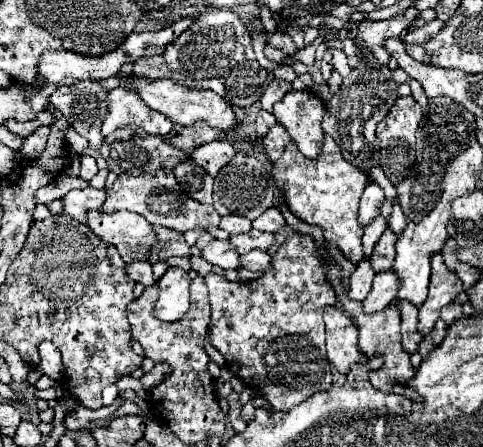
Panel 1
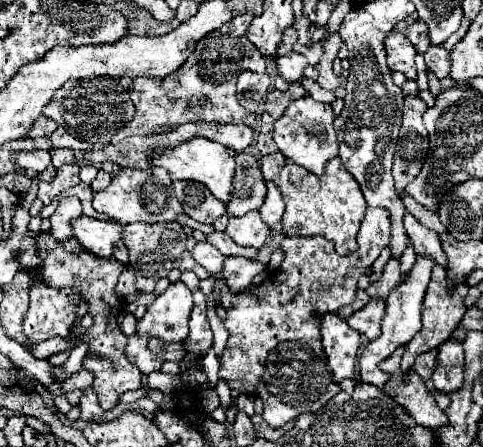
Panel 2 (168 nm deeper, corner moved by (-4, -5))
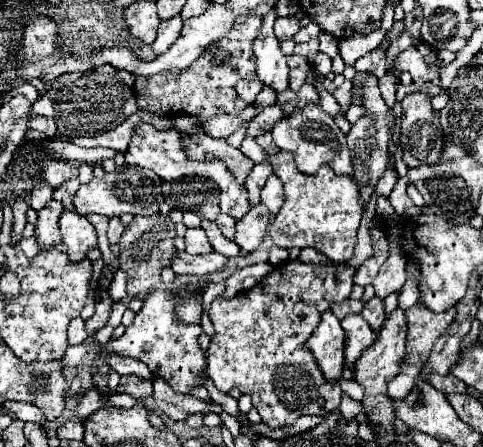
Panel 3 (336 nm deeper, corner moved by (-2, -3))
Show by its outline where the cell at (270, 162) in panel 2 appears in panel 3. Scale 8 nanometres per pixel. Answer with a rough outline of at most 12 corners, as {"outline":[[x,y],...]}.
{"outline":[[267,159],[249,173],[245,187],[251,205],[259,203],[265,181],[273,173]]}

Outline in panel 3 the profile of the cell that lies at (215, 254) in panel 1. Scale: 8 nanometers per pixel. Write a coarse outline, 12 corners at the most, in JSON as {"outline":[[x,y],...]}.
{"outline":[[201,227],[187,229],[185,249],[191,255],[211,253],[213,247]]}

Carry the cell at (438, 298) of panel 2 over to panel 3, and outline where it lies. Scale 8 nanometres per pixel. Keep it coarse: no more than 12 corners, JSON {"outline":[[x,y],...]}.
{"outline":[[417,301],[407,315],[401,375],[391,399],[405,399],[431,347],[455,321],[457,309],[435,313]]}

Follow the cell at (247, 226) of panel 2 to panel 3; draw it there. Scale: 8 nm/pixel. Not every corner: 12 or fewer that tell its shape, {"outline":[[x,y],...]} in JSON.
{"outline":[[251,205],[235,223],[235,243],[247,253],[263,243],[267,207]]}

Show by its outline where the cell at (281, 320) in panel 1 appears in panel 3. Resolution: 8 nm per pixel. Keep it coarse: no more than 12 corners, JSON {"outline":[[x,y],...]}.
{"outline":[[277,265],[215,299],[207,373],[271,429],[327,415],[305,347],[355,267]]}

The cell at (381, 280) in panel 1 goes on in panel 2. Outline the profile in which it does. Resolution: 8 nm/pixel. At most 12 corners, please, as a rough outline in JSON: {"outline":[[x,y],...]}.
{"outline":[[371,299],[347,323],[369,341],[381,335],[385,303]]}

